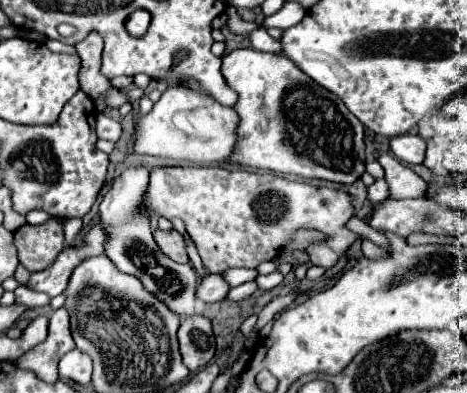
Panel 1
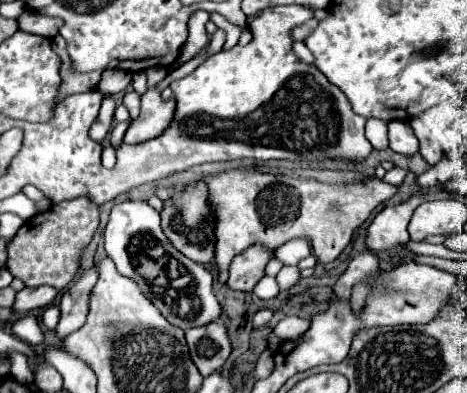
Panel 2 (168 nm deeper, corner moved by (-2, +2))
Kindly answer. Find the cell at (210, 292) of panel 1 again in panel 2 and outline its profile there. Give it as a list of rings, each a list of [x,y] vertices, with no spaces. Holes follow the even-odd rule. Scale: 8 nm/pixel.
[[[248,247],[248,251],[232,259],[226,285],[234,291],[252,291],[258,279],[264,277],[264,267],[272,257],[264,247]]]

